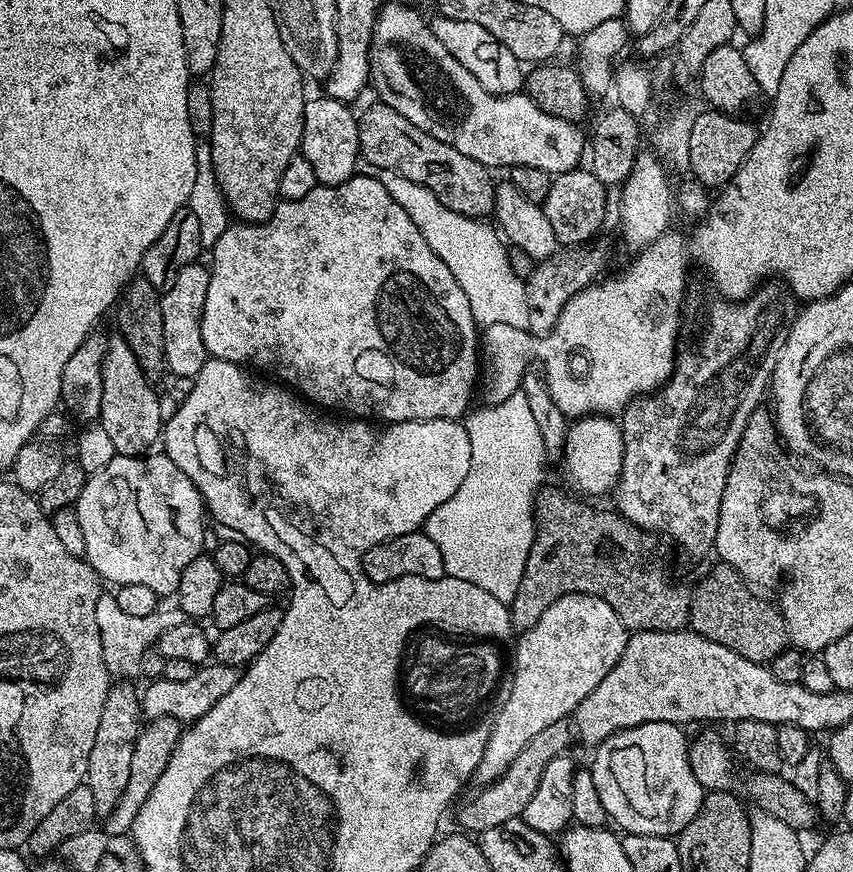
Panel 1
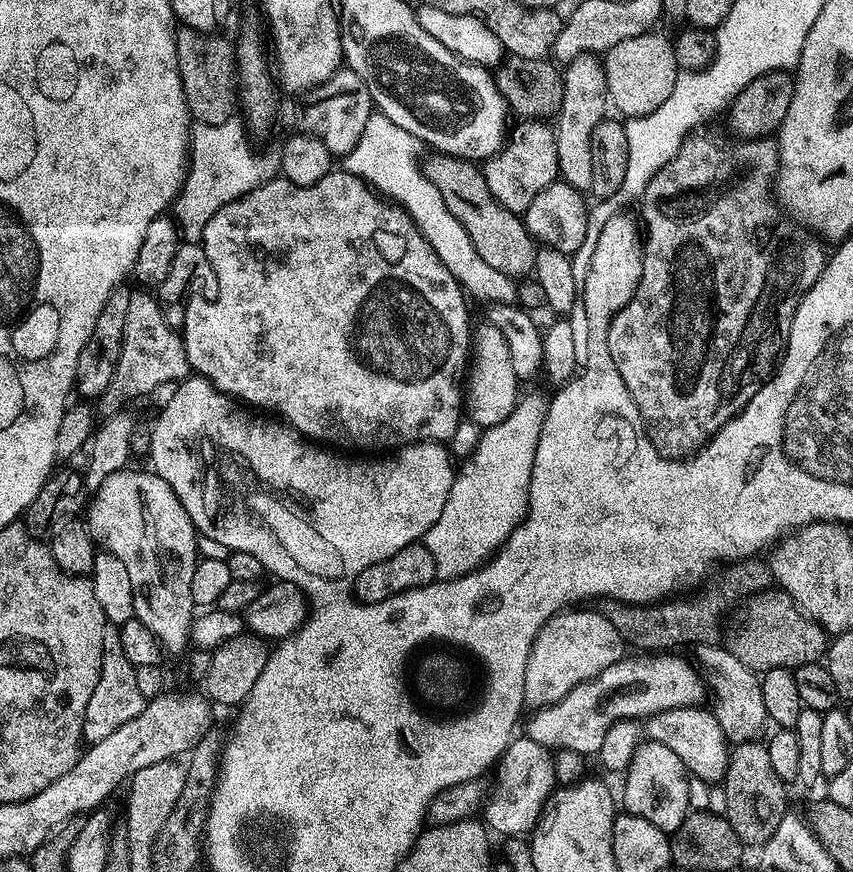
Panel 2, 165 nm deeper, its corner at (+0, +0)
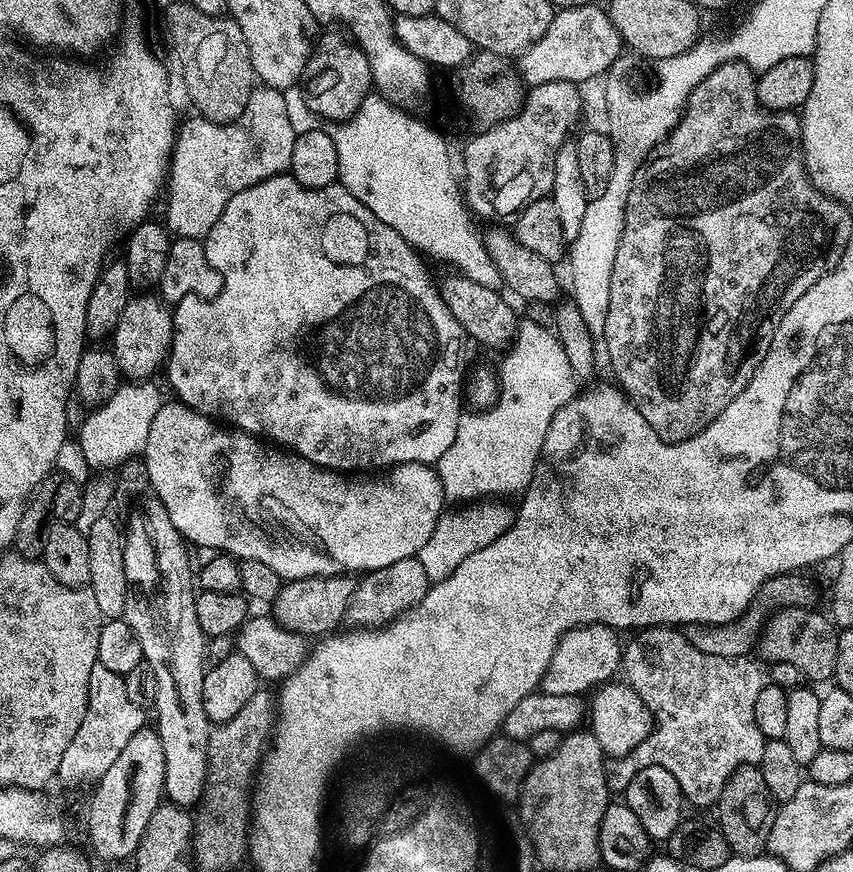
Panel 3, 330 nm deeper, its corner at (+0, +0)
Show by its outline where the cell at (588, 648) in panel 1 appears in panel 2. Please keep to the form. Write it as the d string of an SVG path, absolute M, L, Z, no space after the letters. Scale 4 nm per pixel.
M561 610L540 628L534 638L530 658L526 662L524 703L529 709L539 710L557 704L574 686L593 680L606 666L624 659L626 645L624 639L610 626L604 613L576 612L580 610Z

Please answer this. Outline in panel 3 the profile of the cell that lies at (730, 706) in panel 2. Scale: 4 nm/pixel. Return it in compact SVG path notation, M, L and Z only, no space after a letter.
M653 626L639 629L632 641L622 648L622 676L638 692L653 715L652 732L641 745L620 759L609 759L604 766L609 793L627 793L630 782L650 766L668 768L676 776L680 790L689 805L711 809L722 794L726 782L745 766L759 765L766 743L762 730L754 722L754 702L758 690L766 683L765 673L748 656L718 658L702 654L698 646L688 641L683 631L672 626Z

